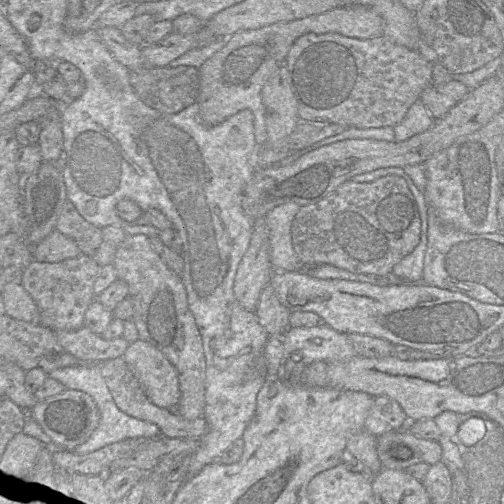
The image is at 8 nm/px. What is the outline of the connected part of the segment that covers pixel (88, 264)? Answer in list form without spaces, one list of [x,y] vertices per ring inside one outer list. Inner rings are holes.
[[[89,255],[56,263],[33,260],[23,272],[20,281],[38,307],[39,324],[51,330],[73,331],[84,326],[88,306],[95,299],[93,286],[101,267]]]

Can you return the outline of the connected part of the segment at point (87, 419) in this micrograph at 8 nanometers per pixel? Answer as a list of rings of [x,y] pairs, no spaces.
[[[66,389],[58,395],[38,400],[33,406],[33,415],[53,440],[54,449],[62,448],[70,451],[74,451],[76,447],[89,439],[101,419],[101,411],[94,398],[75,389]]]

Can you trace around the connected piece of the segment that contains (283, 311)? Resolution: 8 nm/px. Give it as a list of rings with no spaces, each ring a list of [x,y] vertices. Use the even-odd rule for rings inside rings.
[[[270,284],[260,295],[256,315],[269,336],[282,334],[290,327],[291,311],[280,302]]]

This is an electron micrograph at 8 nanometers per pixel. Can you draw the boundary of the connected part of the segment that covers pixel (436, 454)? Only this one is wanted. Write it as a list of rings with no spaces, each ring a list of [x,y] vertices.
[[[406,428],[377,436],[376,449],[383,467],[396,470],[418,463],[433,465],[441,461],[442,456],[438,441],[420,438]]]

